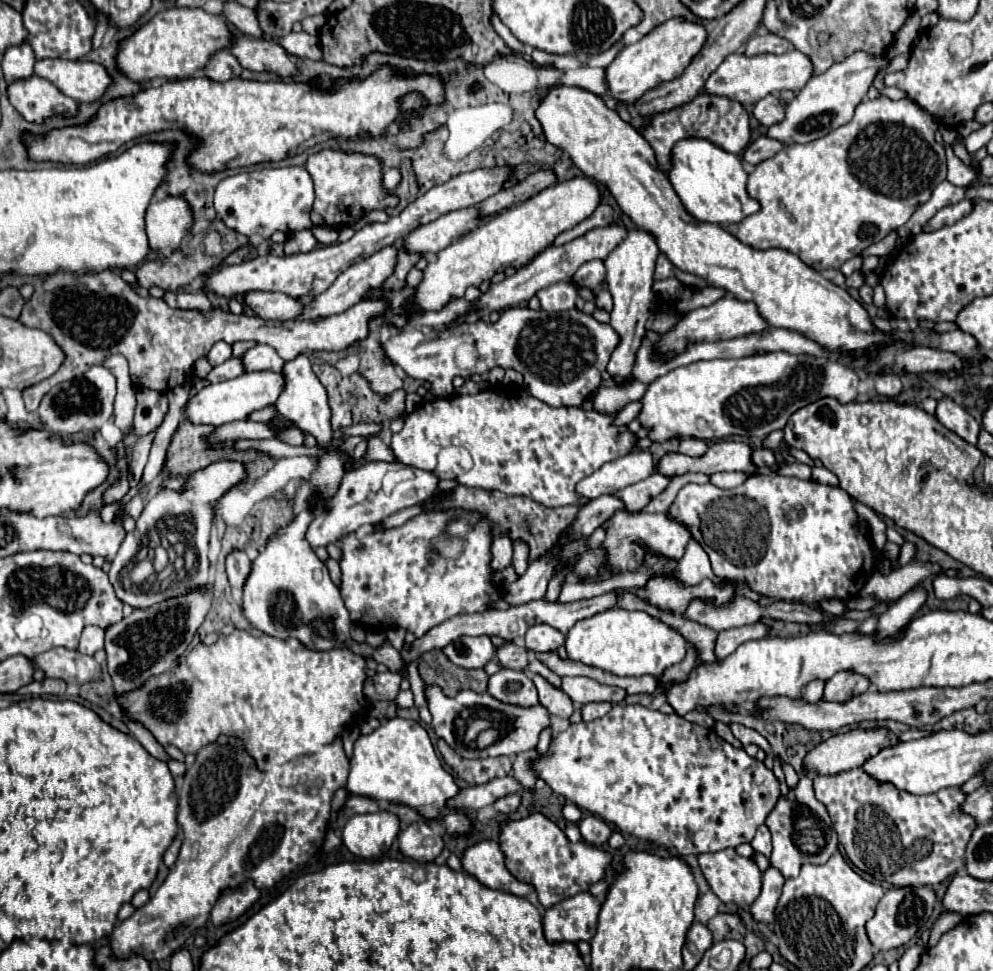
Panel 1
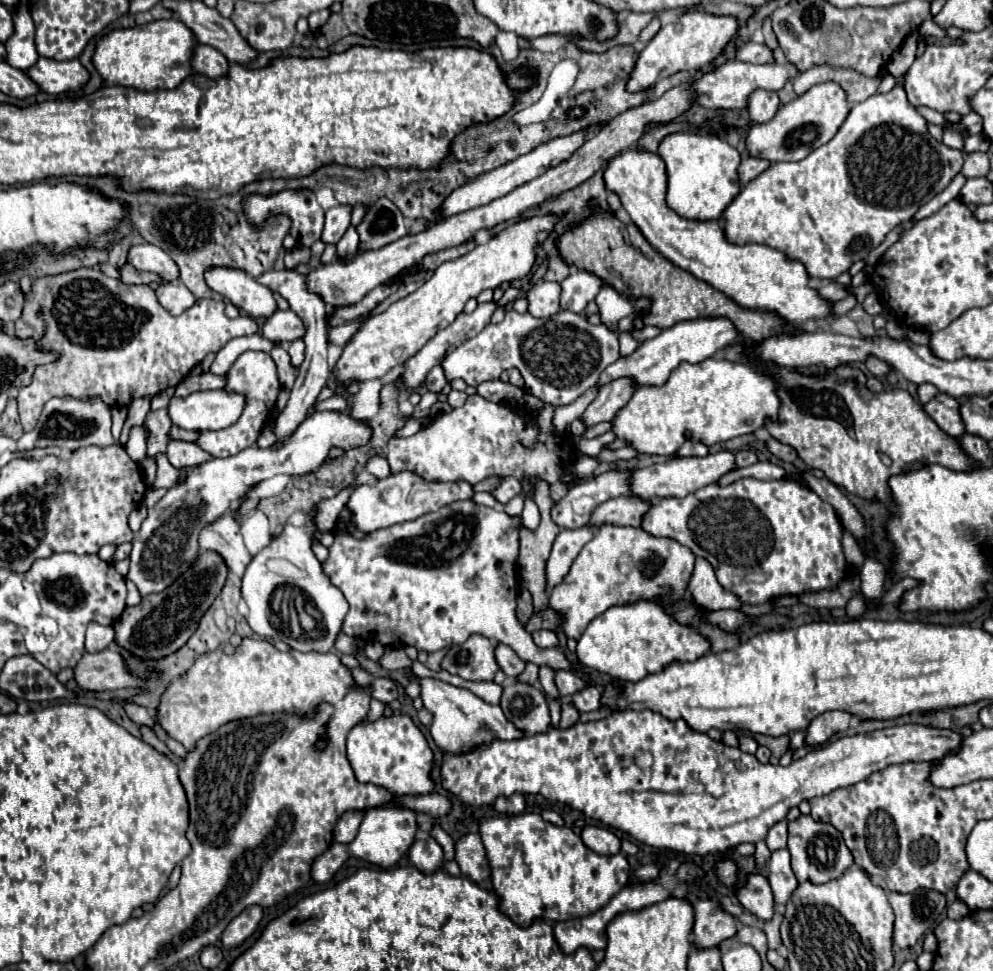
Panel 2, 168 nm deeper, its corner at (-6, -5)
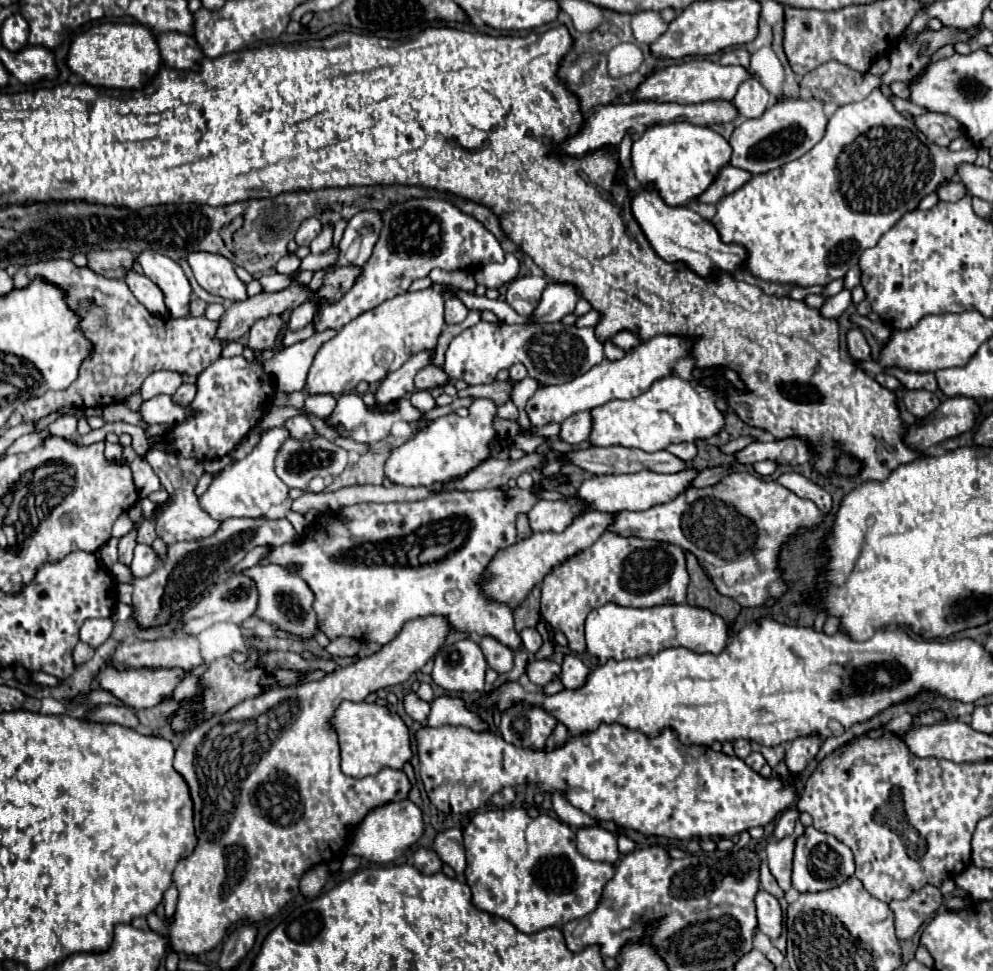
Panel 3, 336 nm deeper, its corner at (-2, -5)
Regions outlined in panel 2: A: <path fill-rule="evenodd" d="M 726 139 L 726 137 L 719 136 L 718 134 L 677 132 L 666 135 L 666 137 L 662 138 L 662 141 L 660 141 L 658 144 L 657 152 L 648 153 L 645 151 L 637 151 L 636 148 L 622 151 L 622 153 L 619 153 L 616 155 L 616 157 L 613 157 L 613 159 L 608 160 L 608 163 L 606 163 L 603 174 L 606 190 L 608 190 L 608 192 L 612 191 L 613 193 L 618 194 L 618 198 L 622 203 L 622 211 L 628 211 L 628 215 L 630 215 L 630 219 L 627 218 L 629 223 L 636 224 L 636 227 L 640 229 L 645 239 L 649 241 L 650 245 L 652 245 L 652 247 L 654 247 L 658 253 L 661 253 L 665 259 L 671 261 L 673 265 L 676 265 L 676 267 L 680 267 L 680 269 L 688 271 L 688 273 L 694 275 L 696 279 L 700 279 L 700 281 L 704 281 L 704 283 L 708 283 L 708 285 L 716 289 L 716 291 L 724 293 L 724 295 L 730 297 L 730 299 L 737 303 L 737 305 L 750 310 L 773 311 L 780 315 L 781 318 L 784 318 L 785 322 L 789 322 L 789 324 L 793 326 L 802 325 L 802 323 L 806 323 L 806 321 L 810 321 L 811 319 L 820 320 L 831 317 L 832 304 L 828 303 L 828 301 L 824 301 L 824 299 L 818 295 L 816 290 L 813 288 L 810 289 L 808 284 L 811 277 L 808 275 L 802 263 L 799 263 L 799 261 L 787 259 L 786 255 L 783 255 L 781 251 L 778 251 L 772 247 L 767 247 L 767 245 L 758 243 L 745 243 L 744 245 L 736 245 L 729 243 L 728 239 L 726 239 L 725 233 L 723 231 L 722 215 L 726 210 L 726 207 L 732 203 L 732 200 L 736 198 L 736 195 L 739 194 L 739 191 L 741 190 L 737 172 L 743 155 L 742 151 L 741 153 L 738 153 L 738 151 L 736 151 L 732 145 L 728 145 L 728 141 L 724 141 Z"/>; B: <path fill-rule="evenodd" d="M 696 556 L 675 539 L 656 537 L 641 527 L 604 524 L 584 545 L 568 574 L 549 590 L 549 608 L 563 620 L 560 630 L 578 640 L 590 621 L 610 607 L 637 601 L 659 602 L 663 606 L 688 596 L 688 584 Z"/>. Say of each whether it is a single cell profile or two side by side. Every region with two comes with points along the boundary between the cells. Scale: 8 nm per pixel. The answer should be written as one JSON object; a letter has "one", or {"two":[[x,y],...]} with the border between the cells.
{"A":{"two":[[657,152],[665,164],[665,202],[677,214],[686,218],[721,221]]},"B":"one"}

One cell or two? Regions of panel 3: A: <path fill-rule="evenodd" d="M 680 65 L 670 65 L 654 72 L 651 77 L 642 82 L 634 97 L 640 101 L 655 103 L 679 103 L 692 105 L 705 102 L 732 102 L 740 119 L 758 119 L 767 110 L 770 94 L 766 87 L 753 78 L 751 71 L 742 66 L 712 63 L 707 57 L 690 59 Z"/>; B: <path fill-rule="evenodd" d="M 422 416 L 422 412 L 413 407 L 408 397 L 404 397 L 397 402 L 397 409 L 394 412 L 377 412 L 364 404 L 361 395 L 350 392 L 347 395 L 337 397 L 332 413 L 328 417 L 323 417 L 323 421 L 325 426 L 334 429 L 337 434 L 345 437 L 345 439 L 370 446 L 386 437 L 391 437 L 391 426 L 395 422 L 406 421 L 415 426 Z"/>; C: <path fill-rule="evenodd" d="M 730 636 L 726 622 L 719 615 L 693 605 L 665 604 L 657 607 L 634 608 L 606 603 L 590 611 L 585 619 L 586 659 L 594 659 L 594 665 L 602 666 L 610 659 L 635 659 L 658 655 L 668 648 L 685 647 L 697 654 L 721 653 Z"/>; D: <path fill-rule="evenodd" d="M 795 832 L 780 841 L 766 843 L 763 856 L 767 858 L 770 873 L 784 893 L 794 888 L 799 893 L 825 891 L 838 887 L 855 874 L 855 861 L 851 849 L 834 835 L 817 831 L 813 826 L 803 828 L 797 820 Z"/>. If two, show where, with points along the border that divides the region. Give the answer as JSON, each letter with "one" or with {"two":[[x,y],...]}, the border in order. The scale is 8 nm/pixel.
{"A":{"two":[[752,78],[747,78],[737,88],[732,101]]},"B":"one","C":"one","D":{"two":[[804,828],[794,842],[790,876],[792,887]]}}

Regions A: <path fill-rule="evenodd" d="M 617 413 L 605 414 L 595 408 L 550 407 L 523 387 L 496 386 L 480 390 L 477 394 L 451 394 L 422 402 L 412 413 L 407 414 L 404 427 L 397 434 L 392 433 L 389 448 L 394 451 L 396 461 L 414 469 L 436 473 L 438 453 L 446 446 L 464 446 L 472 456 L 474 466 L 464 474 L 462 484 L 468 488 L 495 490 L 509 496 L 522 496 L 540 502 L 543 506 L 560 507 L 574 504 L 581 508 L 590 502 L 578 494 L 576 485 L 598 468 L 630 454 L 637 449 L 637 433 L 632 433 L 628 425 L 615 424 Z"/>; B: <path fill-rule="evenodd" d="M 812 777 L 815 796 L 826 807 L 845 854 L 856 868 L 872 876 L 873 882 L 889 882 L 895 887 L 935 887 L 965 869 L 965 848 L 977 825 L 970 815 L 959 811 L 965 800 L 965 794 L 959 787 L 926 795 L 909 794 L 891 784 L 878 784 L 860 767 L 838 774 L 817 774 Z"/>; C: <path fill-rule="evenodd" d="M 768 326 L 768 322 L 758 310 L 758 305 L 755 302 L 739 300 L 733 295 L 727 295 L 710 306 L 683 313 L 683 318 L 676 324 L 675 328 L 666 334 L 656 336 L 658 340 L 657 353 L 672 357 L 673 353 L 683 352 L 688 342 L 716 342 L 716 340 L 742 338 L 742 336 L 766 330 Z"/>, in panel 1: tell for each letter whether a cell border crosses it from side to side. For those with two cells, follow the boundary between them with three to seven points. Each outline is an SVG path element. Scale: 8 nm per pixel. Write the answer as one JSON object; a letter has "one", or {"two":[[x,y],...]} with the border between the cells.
{"A":"one","B":"one","C":"one"}

